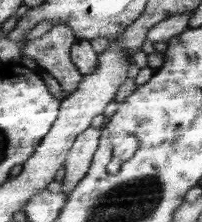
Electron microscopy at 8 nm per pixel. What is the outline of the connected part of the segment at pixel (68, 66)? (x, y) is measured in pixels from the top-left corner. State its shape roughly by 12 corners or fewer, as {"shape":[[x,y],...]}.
{"shape":[[72,27],[28,41],[23,56],[58,81],[64,98],[85,77],[71,57]]}

